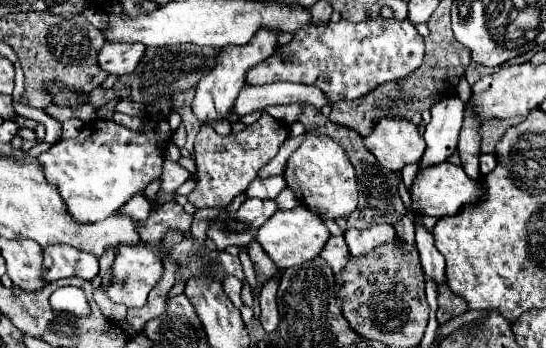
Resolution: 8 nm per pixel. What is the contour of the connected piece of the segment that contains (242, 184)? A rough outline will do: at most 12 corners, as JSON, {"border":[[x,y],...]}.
{"border":[[262,114],[194,142],[196,208],[228,206],[278,154],[288,126]]}

